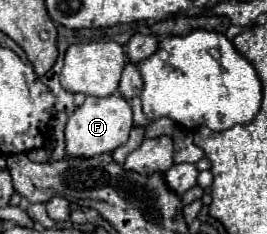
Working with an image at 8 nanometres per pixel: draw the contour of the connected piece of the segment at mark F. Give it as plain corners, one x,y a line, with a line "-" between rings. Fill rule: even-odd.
114,93
110,97
86,97
84,105
78,107
66,125
66,155
70,157
98,157
102,153
112,153
116,147
128,141
128,133
132,129
132,109
130,103

